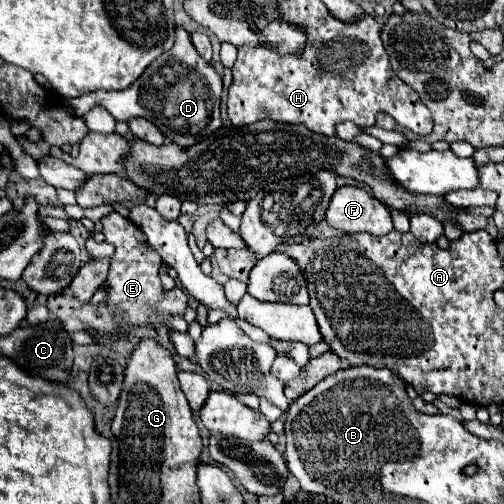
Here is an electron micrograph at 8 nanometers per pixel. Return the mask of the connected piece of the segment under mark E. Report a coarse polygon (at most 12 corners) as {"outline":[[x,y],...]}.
{"outline":[[125,216],[101,220],[115,246],[105,304],[117,334],[183,316],[183,290],[165,290],[161,256]]}

